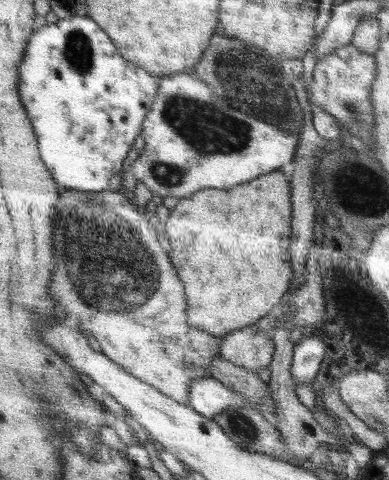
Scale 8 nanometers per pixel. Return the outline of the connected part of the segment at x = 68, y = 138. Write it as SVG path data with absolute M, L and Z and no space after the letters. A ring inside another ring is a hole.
M88 14L68 20L42 25L35 29L26 48L24 64L20 66L20 98L30 114L38 138L39 155L50 177L64 190L83 192L117 192L122 189L122 162L133 147L136 136L142 132L142 124L154 96L158 92L161 77L150 74L145 68L124 59L116 50L113 40Z

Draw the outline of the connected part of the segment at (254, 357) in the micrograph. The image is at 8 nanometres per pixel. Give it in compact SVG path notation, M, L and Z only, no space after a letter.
M252 325L229 332L219 346L224 359L256 374L270 366L275 351L273 340Z

